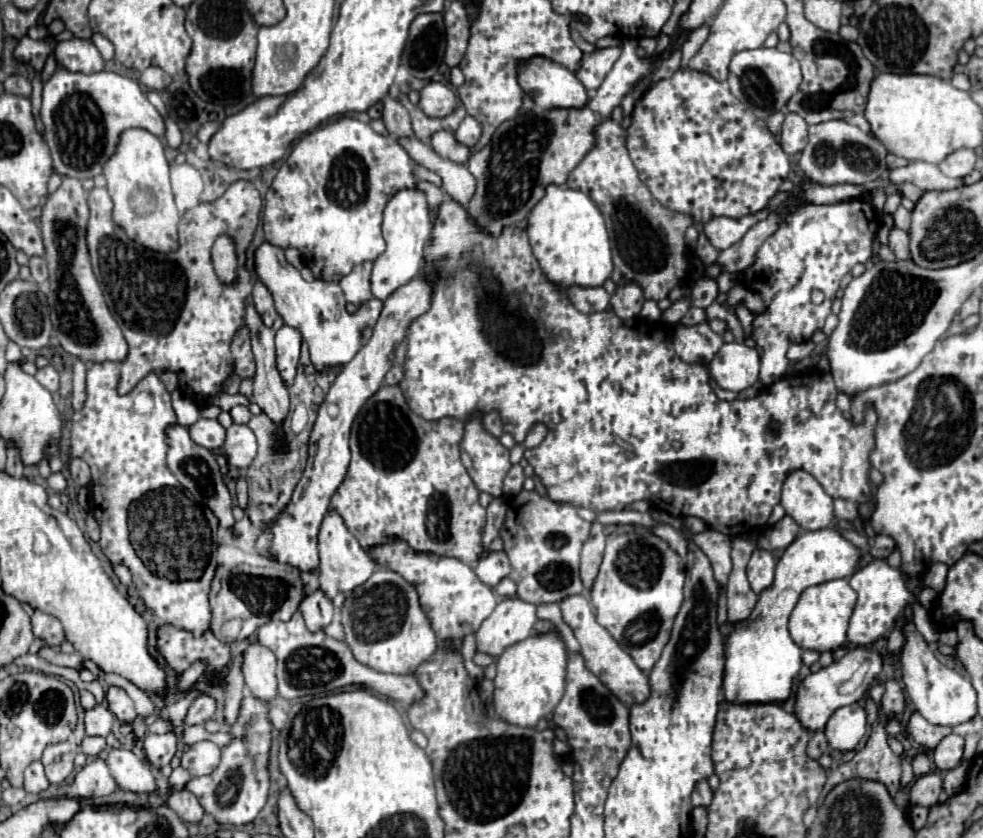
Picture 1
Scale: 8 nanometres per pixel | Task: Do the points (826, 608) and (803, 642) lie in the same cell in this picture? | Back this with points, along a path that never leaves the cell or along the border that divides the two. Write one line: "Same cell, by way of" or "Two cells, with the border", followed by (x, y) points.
Same cell, by way of (826, 637), (814, 644)

